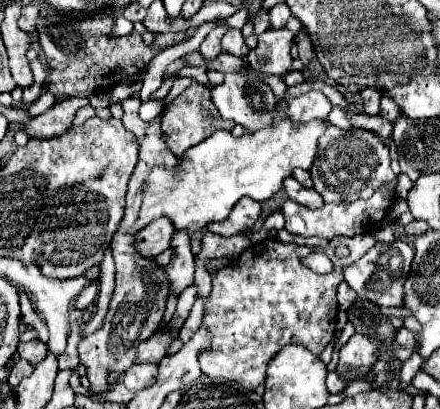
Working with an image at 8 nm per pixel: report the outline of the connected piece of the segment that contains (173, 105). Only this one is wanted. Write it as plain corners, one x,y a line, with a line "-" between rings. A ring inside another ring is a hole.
191,83
191,87
187,91
183,91
179,97
175,97
169,105
165,105
163,113
161,113
161,131
163,131
163,137
165,137
165,143
169,147
169,151
175,155
175,157
183,157
183,153
201,143
203,139
207,139
215,129
225,129
225,131
231,131
235,123
231,121
225,121
221,119
219,111
215,109
213,101
211,101
211,95
209,95
209,89
201,83

